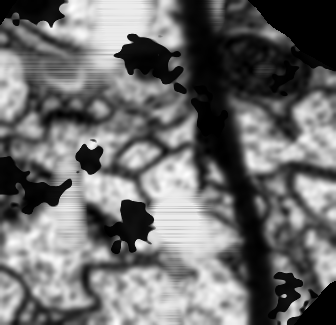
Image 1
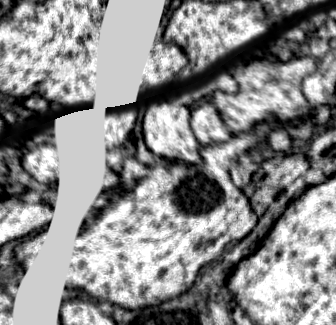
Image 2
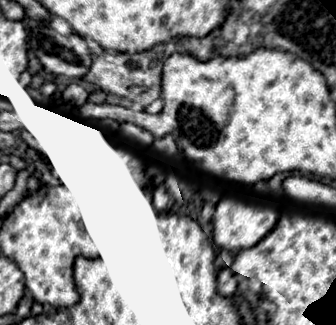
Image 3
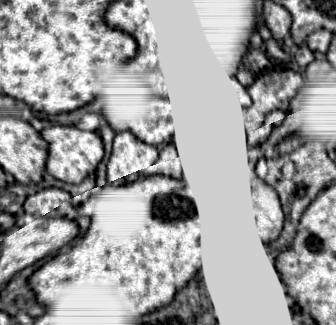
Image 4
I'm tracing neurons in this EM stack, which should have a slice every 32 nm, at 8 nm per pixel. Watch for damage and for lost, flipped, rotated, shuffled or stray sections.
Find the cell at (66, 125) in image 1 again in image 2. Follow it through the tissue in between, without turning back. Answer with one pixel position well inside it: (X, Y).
(272, 88)

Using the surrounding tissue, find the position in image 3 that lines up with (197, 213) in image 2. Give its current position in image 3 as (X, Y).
(212, 119)

